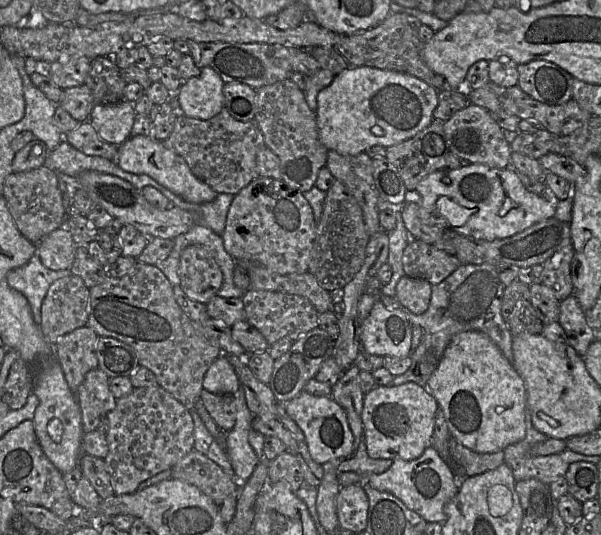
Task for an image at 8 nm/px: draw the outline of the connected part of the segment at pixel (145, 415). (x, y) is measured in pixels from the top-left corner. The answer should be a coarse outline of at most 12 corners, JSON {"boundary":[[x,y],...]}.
{"boundary":[[159,385],[108,413],[115,495],[194,450],[191,412]]}

